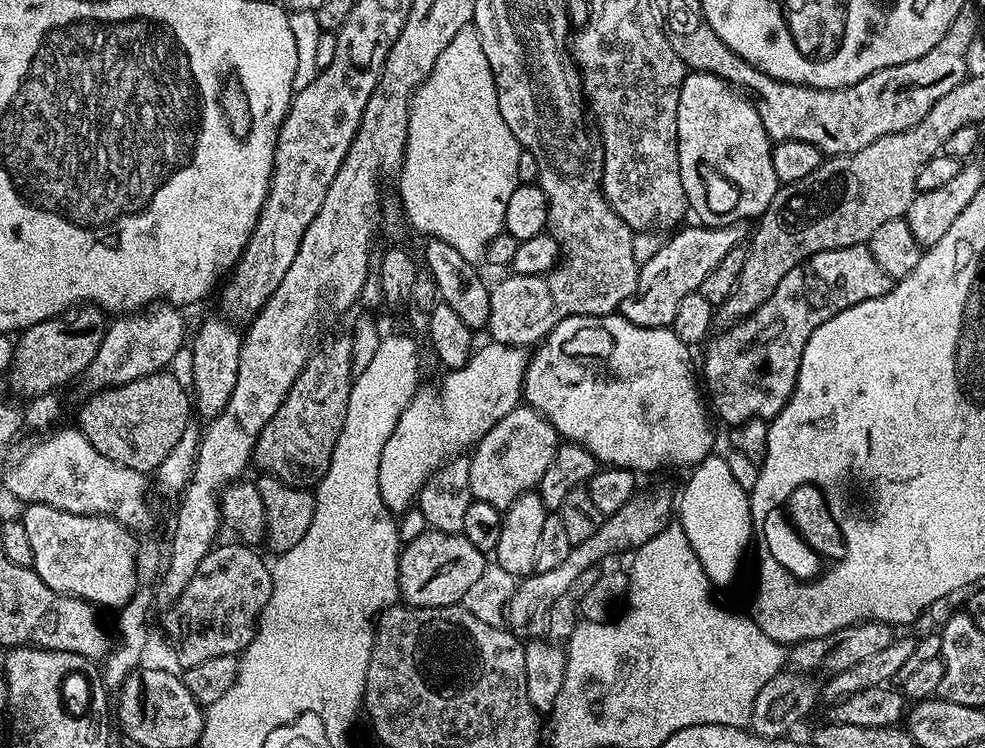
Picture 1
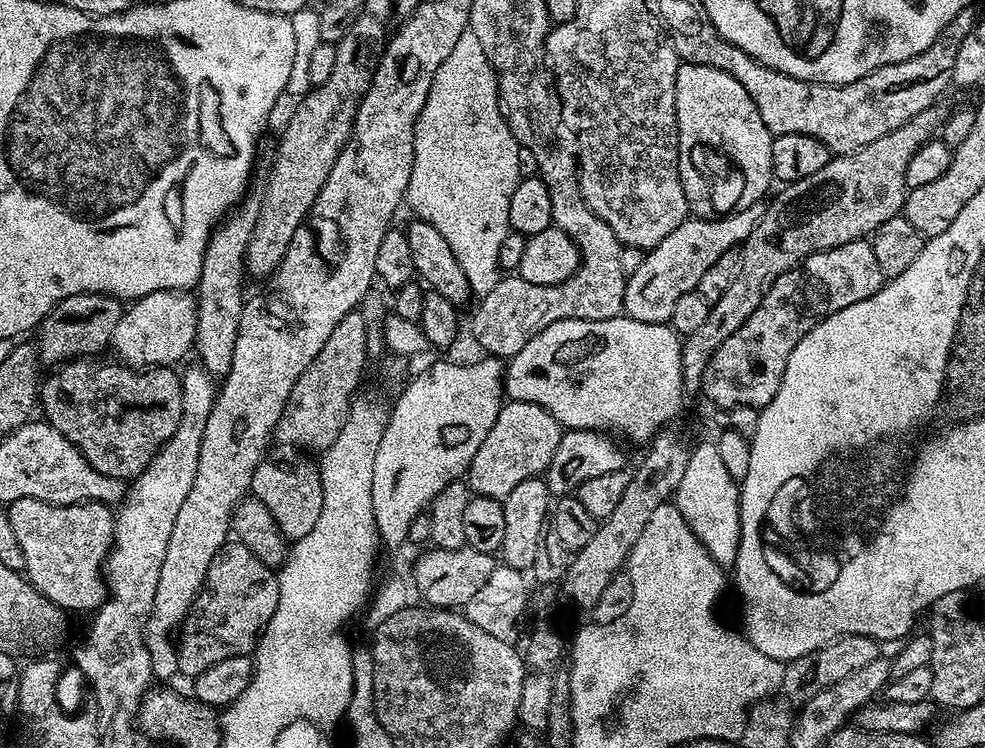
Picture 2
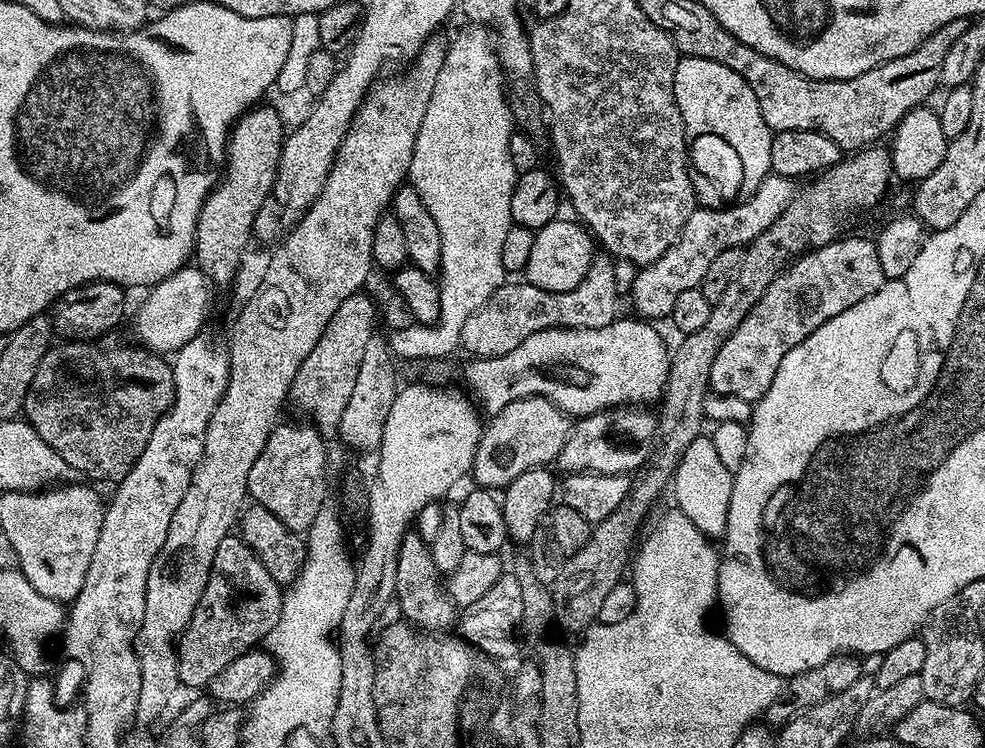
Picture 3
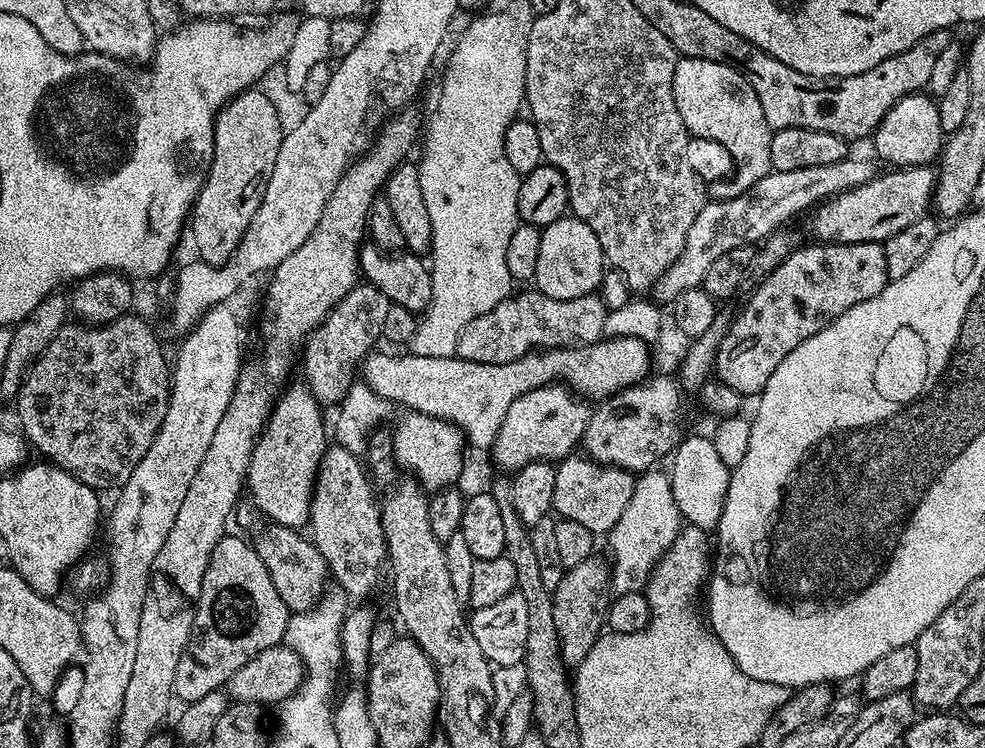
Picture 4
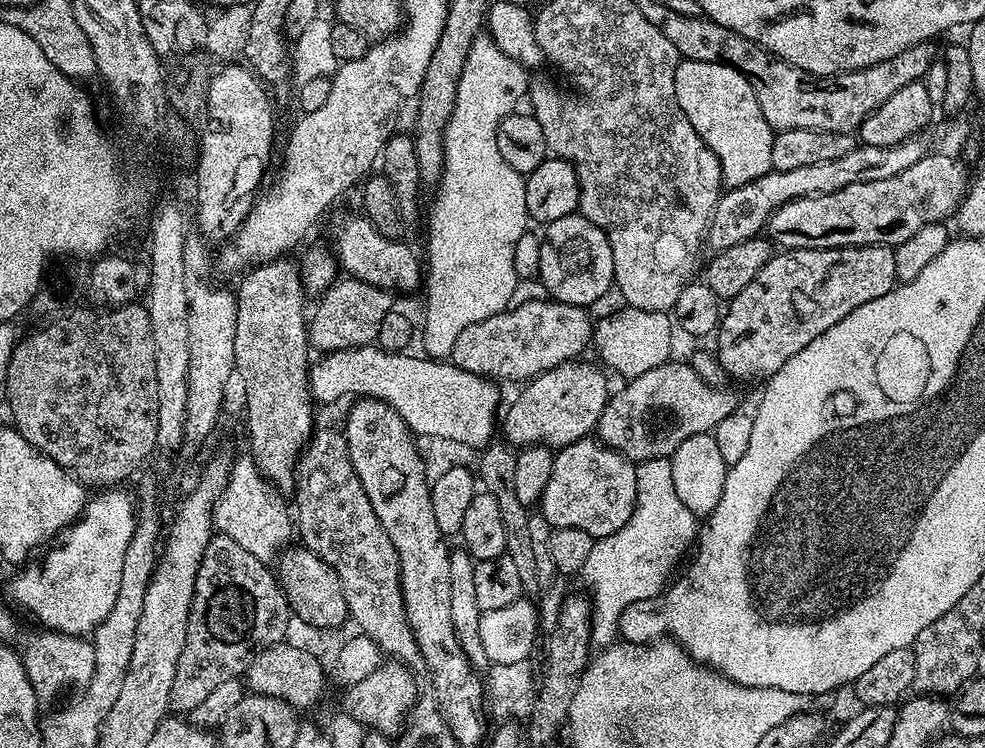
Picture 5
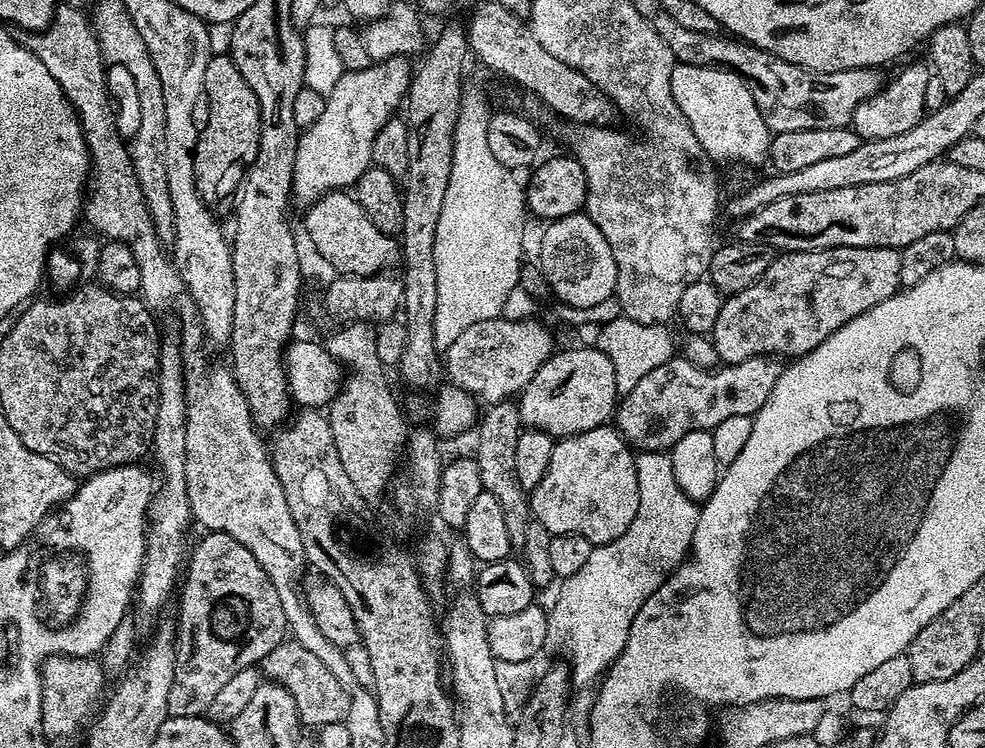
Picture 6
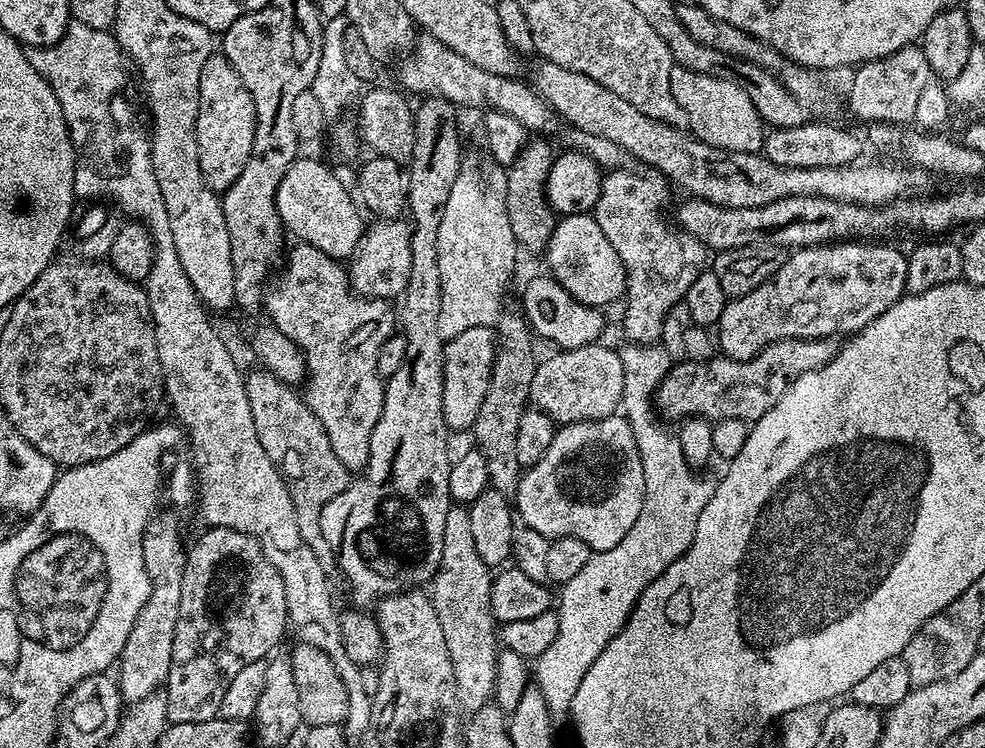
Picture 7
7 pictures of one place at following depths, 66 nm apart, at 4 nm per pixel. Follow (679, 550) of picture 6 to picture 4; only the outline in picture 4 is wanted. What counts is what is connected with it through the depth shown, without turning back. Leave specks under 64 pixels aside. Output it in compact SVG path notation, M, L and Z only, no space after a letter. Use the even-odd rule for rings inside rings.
M649 470L636 476L634 494L630 506L622 513L622 518L607 533L610 557L610 588L613 593L640 592L651 578L656 563L670 550L674 538L678 538L682 527L682 517L678 502L674 502L672 478L667 471Z

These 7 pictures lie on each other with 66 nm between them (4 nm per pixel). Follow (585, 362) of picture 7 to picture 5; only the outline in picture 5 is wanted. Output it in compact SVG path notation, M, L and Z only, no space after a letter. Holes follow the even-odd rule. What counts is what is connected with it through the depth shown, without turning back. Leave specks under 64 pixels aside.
M580 358L568 360L533 376L521 387L524 389L517 394L508 413L502 416L503 439L509 445L521 449L544 444L547 448L559 450L595 433L596 423L602 418L602 410L610 395L609 377L599 367L596 369L582 361Z

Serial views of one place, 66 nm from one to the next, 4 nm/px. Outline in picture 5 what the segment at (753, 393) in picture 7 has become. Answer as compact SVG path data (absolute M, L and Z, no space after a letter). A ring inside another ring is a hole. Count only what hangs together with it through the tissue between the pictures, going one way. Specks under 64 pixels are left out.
M669 362L662 366L654 366L654 370L646 370L638 378L627 381L623 386L611 393L602 410L602 418L596 423L595 435L601 444L622 453L628 460L639 462L641 460L663 460L670 458L686 438L694 438L694 434L713 433L724 418L738 410L736 396L731 387L715 388L706 386L698 374L694 374L691 363L675 364Z

